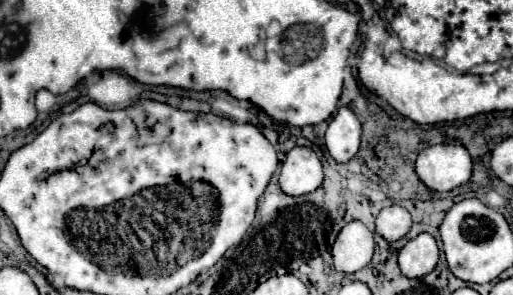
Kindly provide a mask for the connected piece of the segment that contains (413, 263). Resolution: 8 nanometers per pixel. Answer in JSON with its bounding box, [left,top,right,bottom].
[399,232,439,278]

